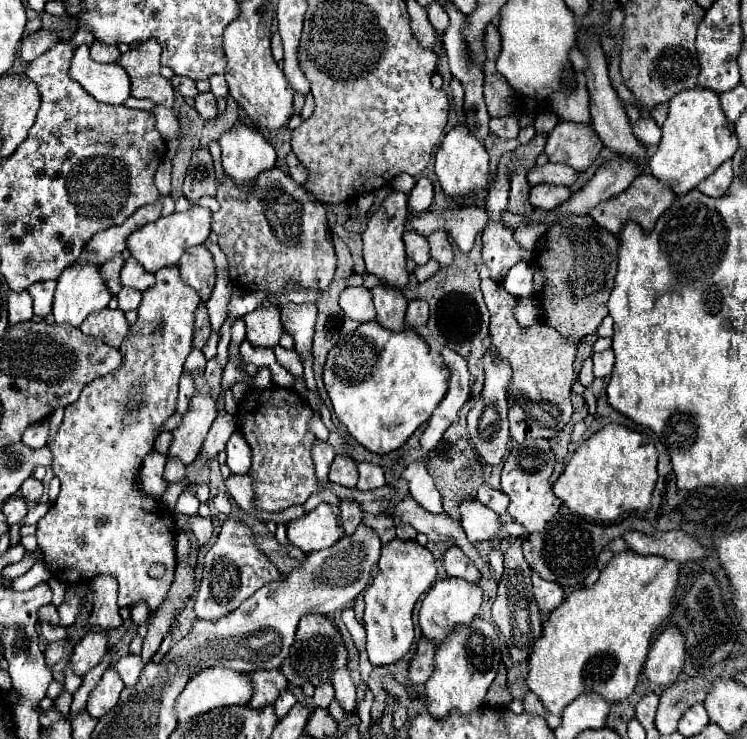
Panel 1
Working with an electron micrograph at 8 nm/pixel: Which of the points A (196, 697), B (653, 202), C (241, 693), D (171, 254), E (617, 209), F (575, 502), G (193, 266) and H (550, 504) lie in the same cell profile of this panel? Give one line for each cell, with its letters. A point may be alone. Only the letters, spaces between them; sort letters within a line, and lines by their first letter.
A C
B E
D
F
G
H

